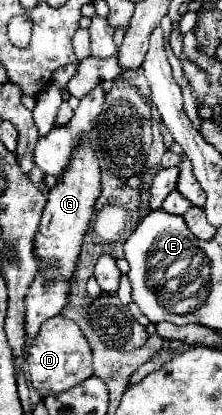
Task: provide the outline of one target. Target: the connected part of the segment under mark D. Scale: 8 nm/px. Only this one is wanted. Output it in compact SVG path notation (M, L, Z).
M56 315L50 321L42 323L42 329L34 339L34 345L28 349L26 363L32 387L38 391L40 397L44 397L50 391L68 391L74 385L88 379L92 375L92 349L88 339L82 335L80 327L72 319Z

